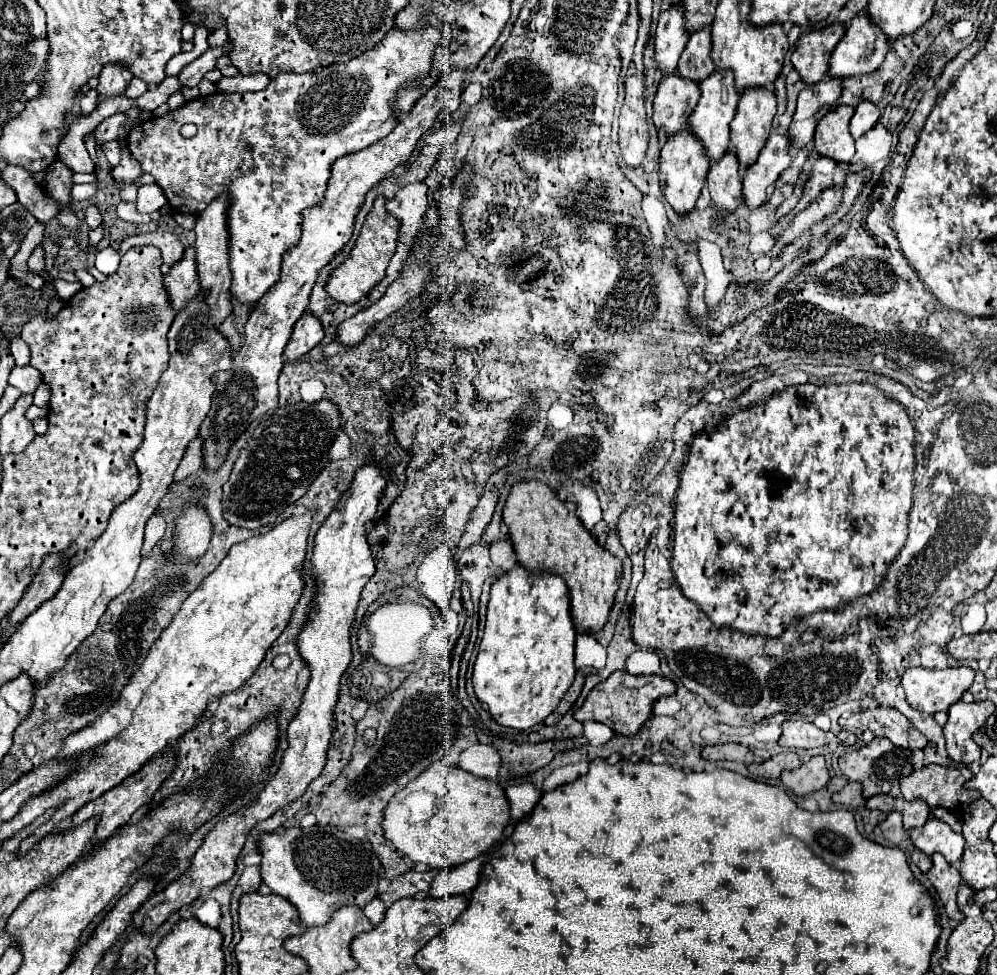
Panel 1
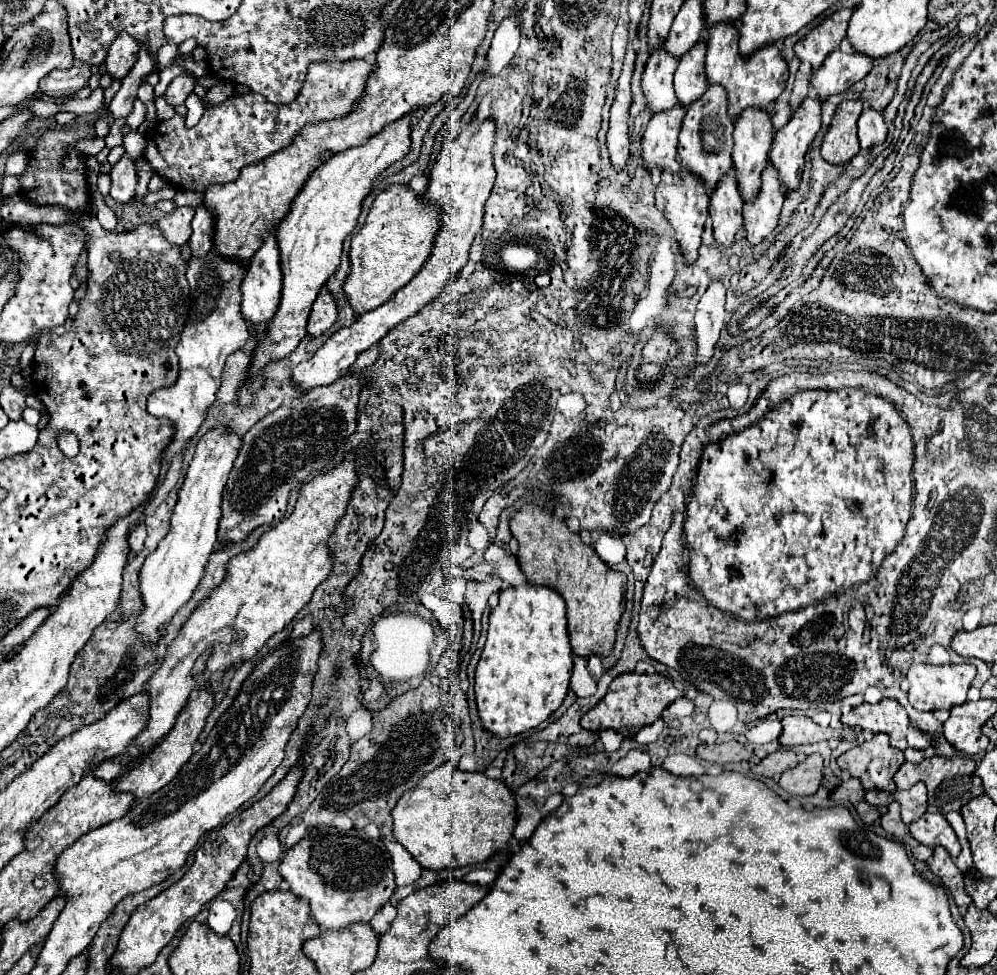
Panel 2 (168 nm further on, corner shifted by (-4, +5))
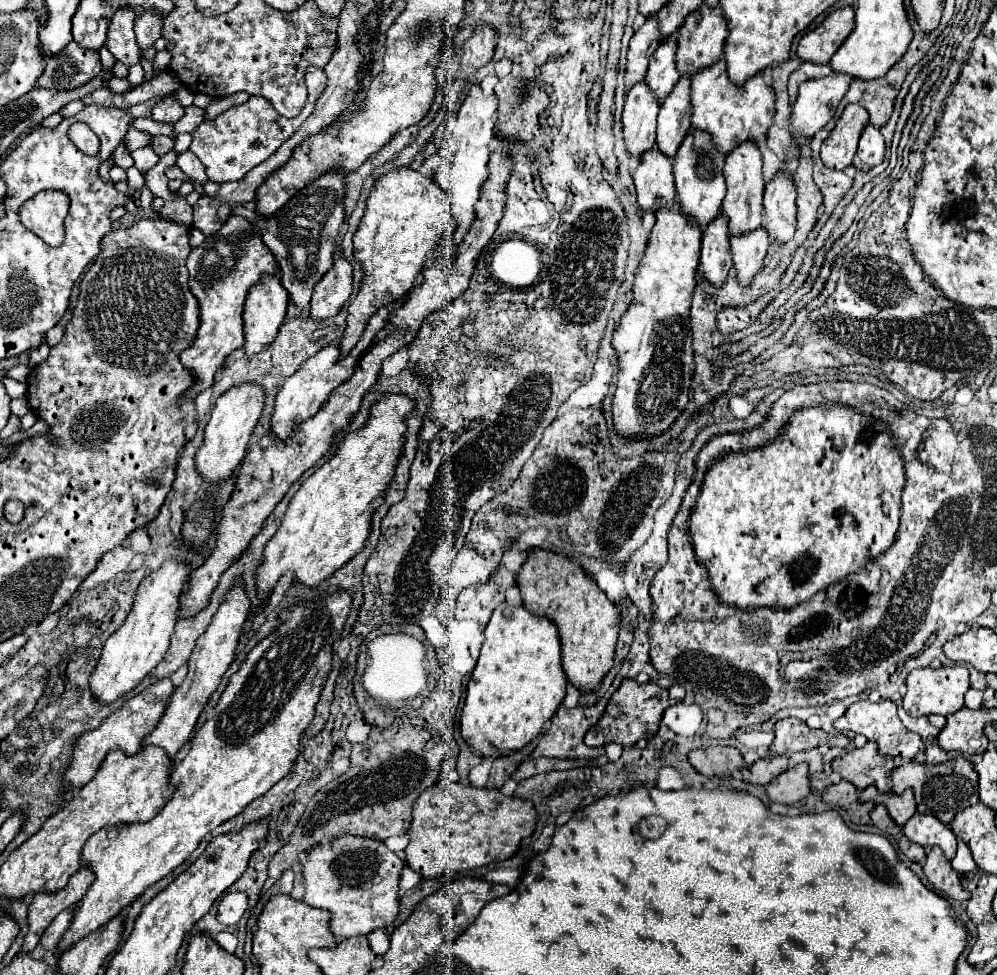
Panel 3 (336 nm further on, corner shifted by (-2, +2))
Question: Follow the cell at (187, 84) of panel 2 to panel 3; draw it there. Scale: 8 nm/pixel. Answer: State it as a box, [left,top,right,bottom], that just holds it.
[152,96,184,122]

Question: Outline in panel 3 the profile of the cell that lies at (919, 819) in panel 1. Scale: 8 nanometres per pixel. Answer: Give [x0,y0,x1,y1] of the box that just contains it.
[884,788,916,826]

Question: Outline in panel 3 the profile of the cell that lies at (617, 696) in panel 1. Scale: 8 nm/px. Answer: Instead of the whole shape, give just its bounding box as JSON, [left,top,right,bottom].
[584,680,676,746]

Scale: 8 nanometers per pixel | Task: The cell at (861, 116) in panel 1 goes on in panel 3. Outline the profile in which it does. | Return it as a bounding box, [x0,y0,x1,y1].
[858,124,886,168]

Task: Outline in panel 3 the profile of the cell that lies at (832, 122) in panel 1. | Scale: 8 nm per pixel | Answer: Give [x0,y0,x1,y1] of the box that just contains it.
[820,104,868,170]

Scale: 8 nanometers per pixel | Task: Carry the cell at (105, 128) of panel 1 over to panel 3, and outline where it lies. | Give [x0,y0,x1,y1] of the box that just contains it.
[134,12,162,48]

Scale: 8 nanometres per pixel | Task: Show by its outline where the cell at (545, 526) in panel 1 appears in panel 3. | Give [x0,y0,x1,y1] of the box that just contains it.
[516,548,620,690]

